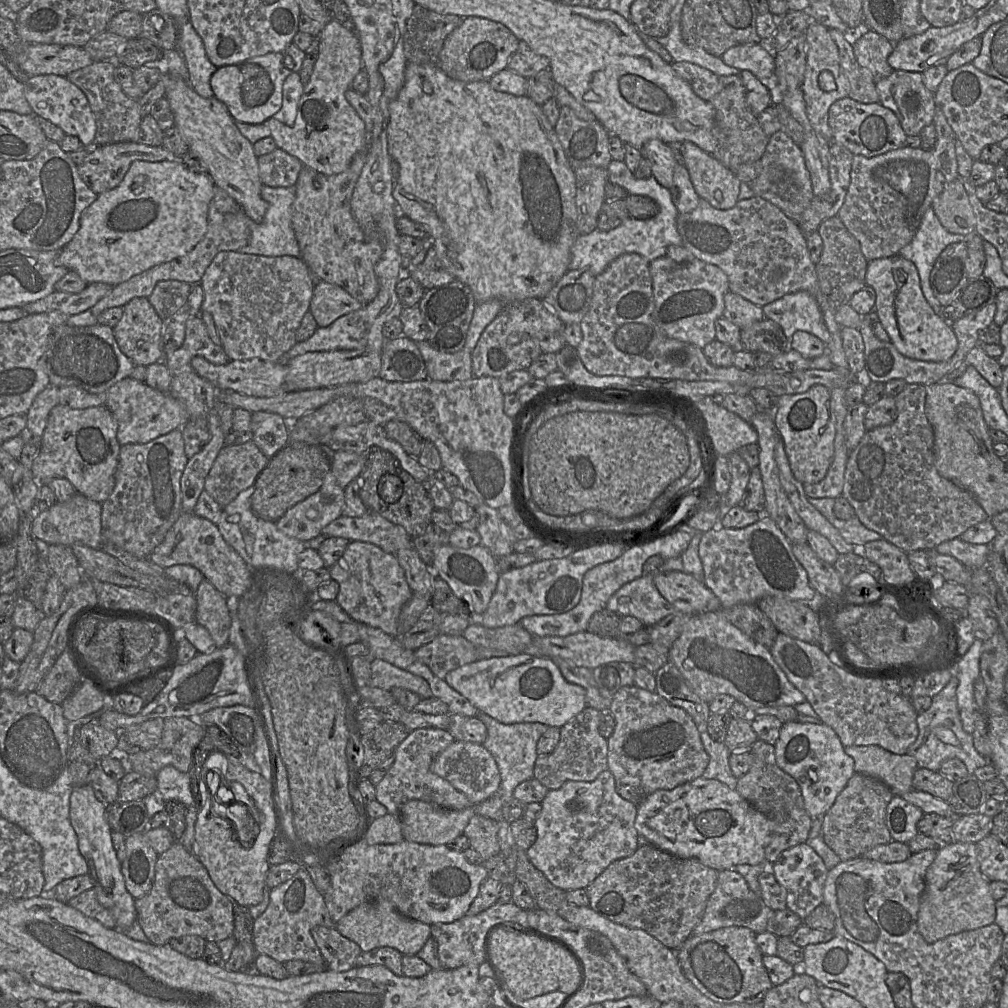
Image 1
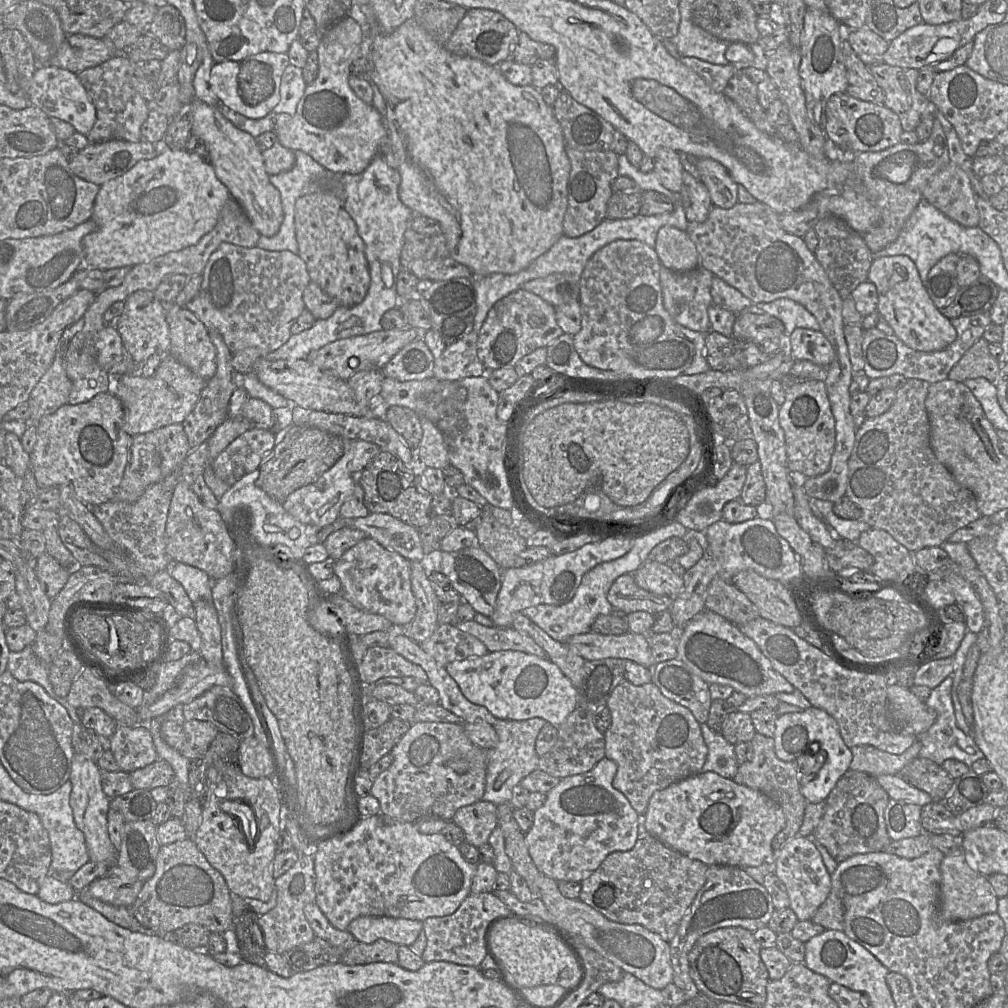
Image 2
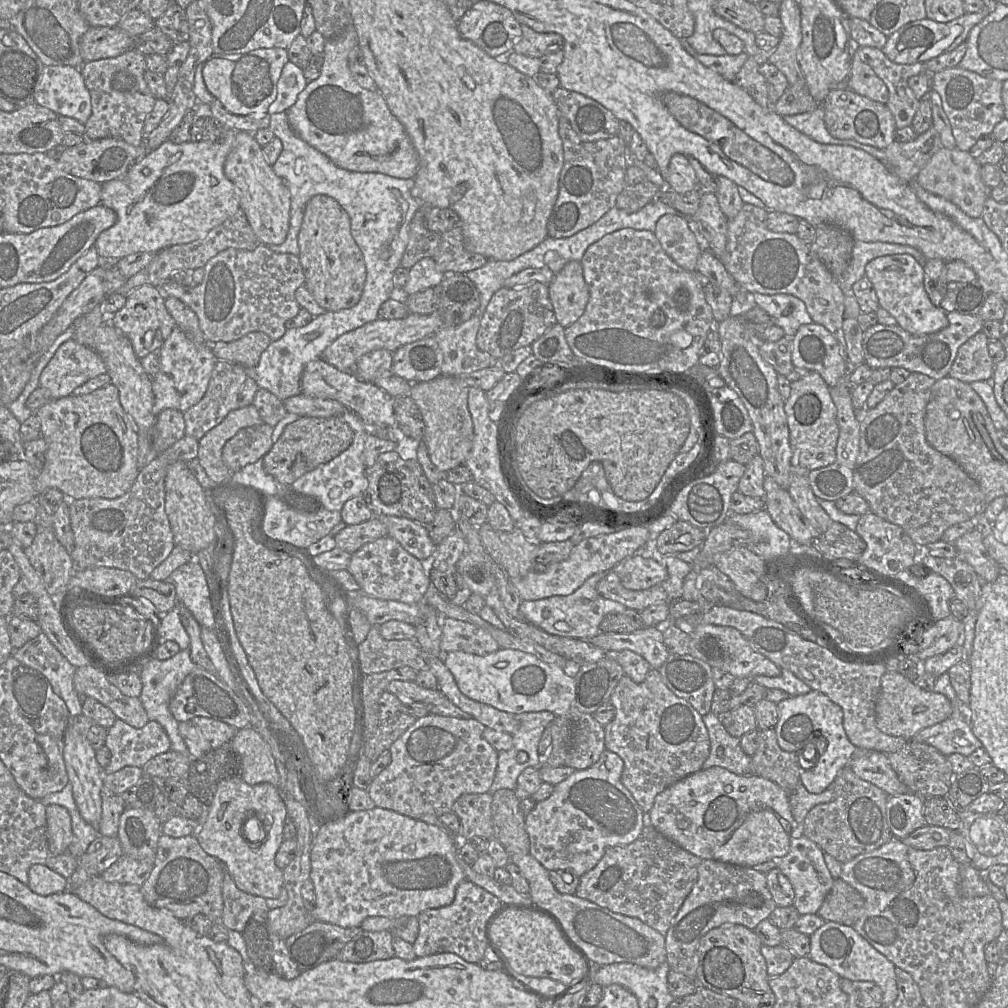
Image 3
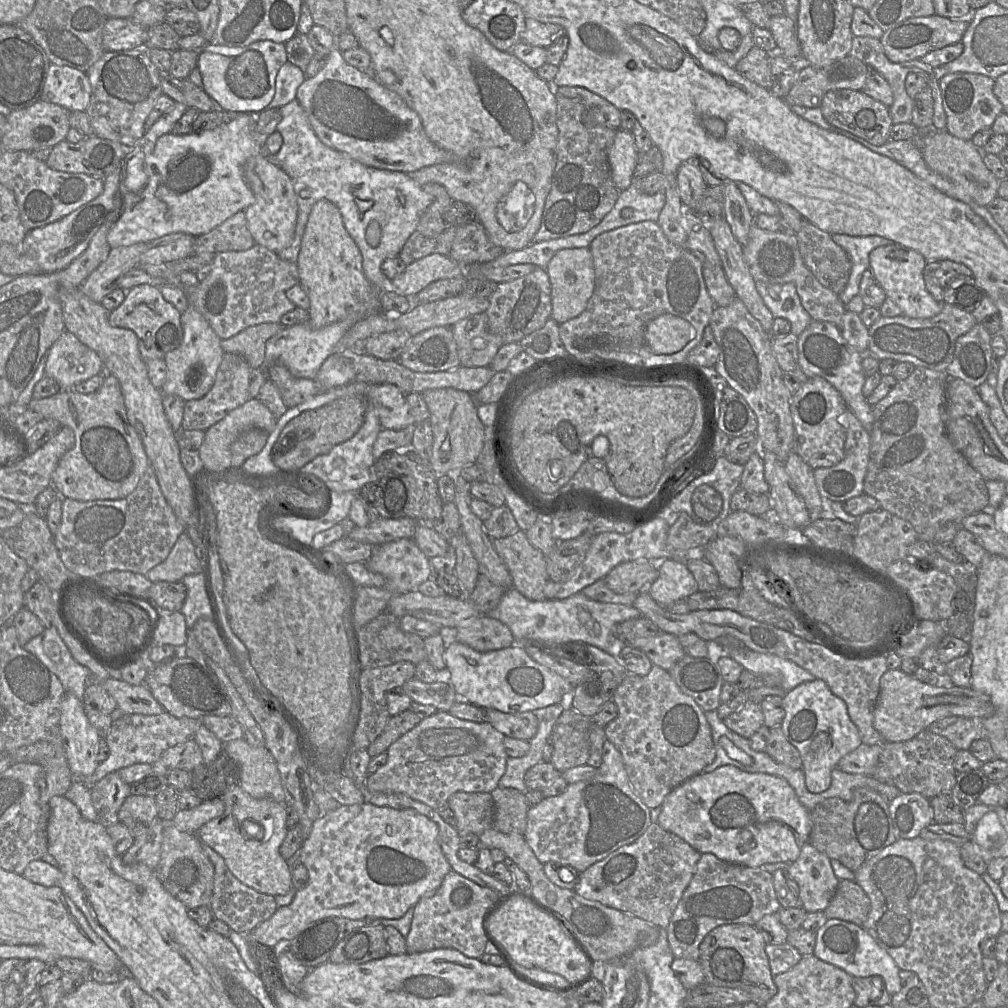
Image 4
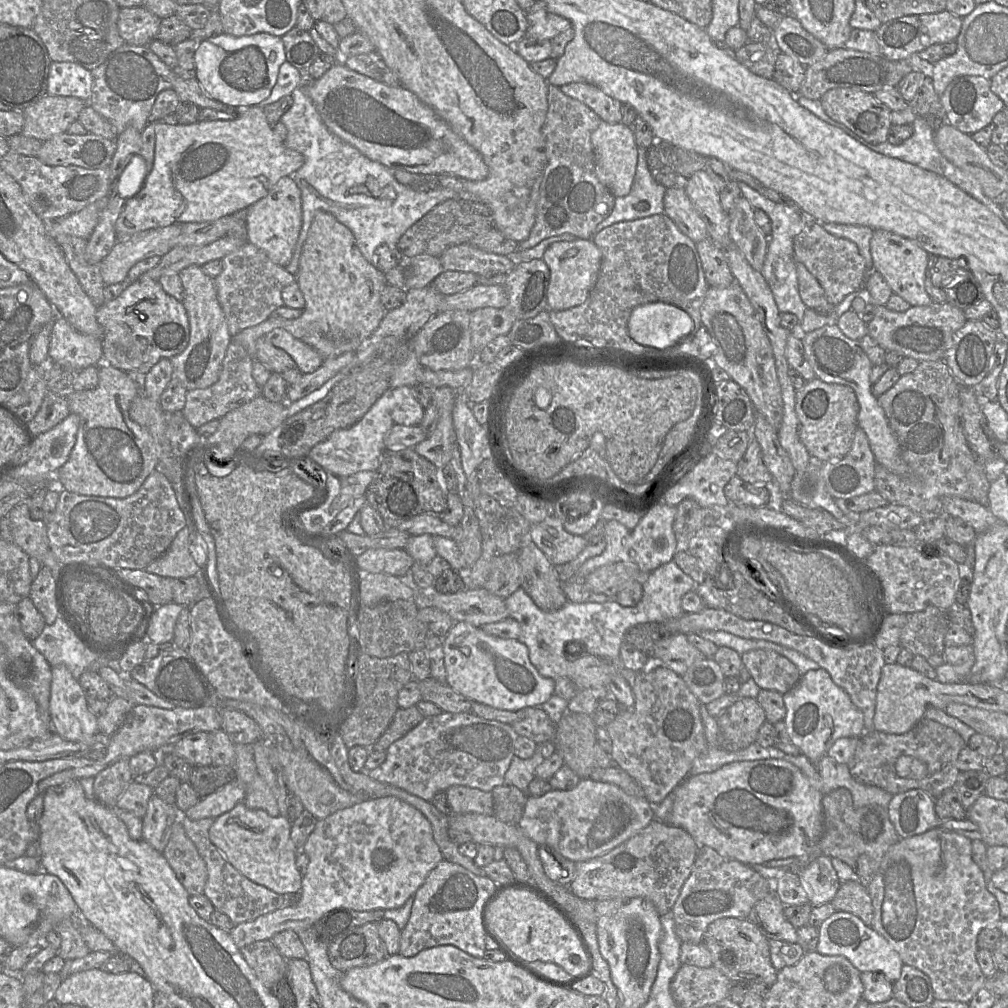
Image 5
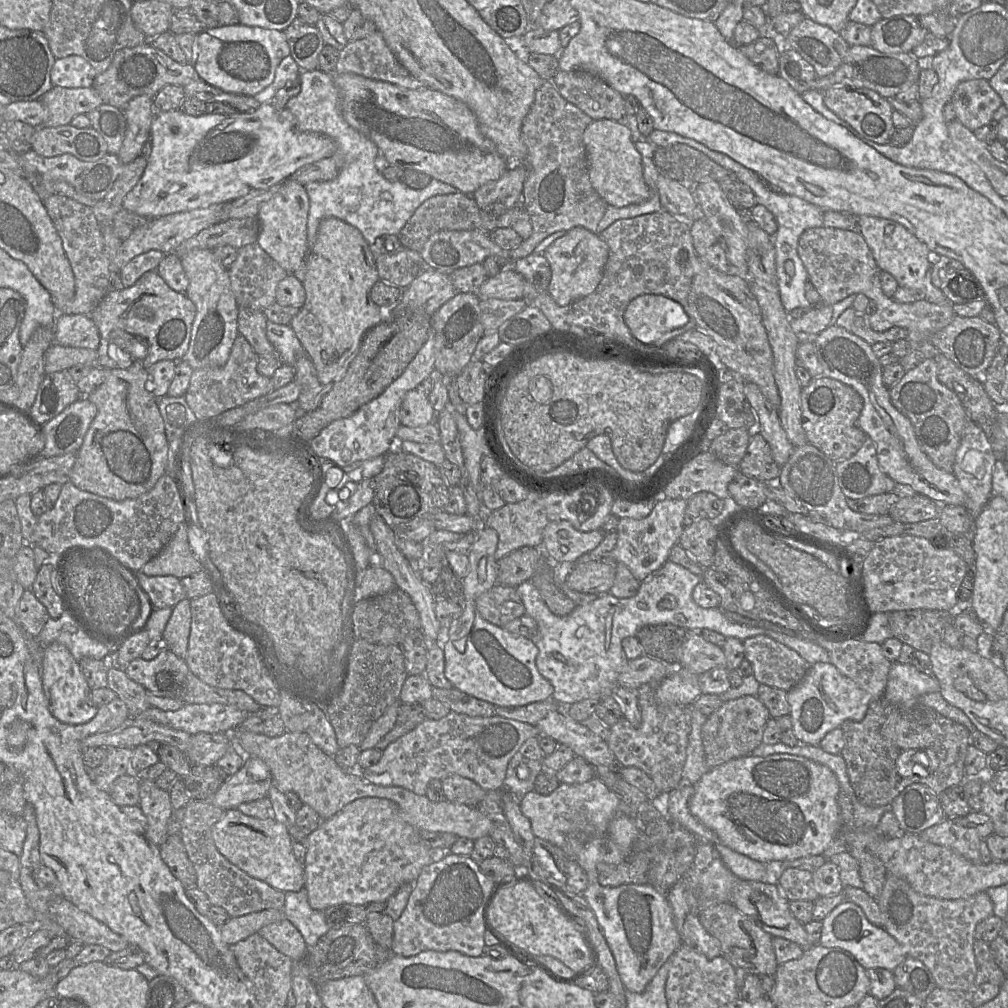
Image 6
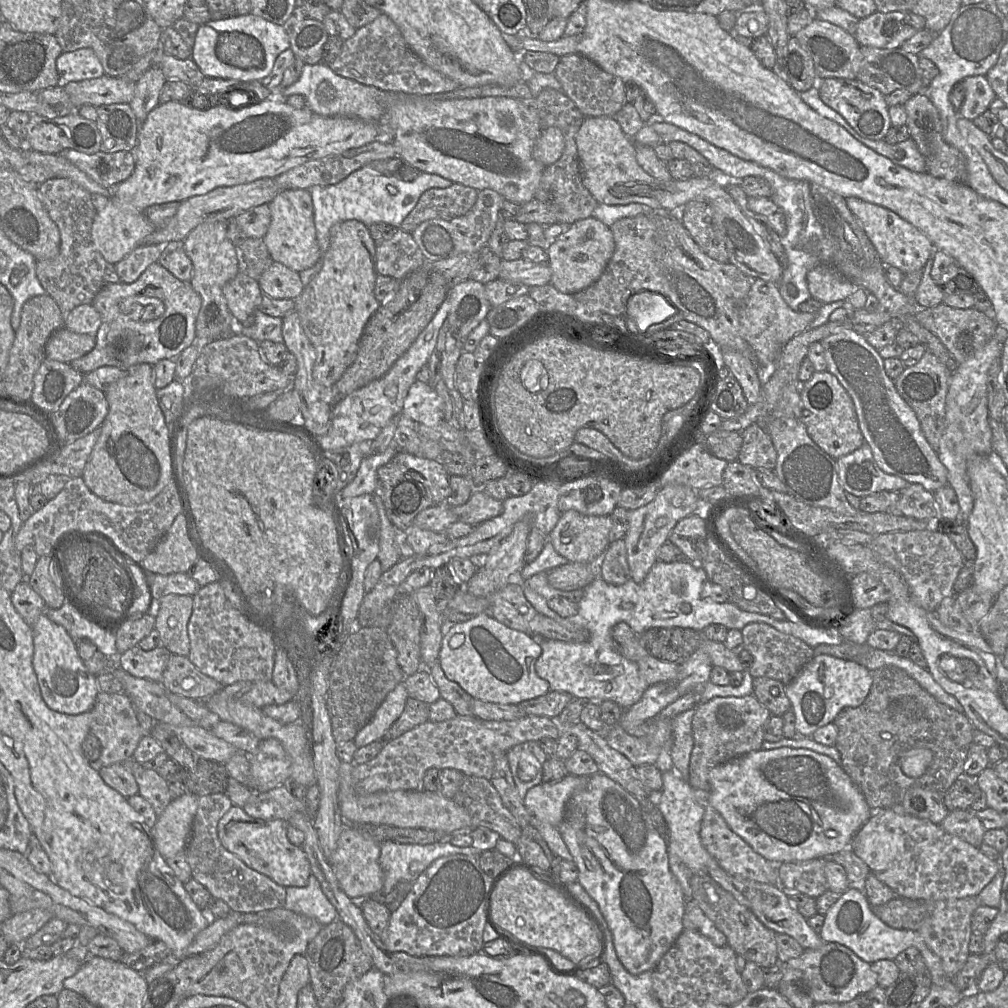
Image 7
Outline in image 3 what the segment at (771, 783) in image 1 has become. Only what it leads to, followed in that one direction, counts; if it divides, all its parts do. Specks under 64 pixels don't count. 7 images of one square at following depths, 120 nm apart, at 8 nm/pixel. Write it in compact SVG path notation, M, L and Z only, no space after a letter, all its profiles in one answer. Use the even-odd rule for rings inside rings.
M775 728L760 730L759 746L751 757L752 774L773 781L788 794L801 783L797 754L781 749Z

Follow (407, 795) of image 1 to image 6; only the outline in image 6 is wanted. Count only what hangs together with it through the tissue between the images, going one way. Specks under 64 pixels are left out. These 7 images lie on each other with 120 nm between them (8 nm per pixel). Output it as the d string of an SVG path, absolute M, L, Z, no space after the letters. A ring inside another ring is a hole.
M450 712L439 720L425 719L416 728L390 743L380 760L362 769L362 777L375 785L402 787L426 795L428 783L456 774L477 783L485 791L502 790L511 758L531 737L540 737L536 725L500 717L470 717Z

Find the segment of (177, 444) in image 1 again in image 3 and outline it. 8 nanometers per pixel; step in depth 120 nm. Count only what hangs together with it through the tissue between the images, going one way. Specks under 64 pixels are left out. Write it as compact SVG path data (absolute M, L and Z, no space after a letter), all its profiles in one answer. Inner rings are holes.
M165 409L157 417L147 434L138 433L139 470L148 465L158 455L184 437L185 423L183 413L175 409Z

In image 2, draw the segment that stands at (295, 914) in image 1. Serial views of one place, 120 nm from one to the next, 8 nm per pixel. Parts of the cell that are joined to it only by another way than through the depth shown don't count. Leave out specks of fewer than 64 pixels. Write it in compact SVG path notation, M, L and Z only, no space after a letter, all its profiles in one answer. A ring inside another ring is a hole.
M303 854L284 874L275 879L277 901L273 909L258 917L267 951L283 954L284 952L312 941L316 936L305 914L306 904L315 902L315 873L312 855Z

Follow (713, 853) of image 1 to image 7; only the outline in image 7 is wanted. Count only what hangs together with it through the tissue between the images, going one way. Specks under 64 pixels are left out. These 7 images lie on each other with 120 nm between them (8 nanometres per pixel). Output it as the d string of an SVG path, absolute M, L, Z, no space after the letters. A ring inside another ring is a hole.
M806 748L748 752L714 767L709 782L707 805L718 811L733 832L769 861L808 861L847 849L855 833L873 813L861 791L837 762Z

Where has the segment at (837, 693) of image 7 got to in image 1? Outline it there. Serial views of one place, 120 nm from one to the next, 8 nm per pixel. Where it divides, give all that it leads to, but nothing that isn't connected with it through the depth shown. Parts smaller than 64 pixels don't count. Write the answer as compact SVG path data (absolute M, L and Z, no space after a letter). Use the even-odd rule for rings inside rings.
M783 723L779 738L773 746L777 765L799 785L805 809L811 819L824 816L855 774L854 760L845 753L835 731L823 723Z

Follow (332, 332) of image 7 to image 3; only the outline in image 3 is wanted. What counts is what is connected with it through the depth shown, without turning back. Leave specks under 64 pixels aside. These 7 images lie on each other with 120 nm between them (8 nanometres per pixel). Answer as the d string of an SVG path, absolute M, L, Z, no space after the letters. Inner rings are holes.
M315 195L307 202L298 245L304 286L321 307L326 311L339 311L358 303L366 281L366 264L351 234L350 217L334 198ZM260 331L250 332L232 342L211 343L217 360L239 364L245 369L256 366L261 354L272 343L270 337Z

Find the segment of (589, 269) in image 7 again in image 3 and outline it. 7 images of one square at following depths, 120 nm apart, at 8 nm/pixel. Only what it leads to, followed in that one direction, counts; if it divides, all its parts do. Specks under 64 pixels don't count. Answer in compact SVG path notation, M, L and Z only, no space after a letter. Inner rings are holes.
M581 261L568 262L548 285L557 323L566 328L584 313L590 298Z

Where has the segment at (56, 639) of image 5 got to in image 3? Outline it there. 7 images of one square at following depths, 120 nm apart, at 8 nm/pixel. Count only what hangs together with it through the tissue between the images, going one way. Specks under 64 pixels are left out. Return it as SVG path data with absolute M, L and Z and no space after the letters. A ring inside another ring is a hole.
M44 633L14 649L13 656L48 679L53 691L66 703L71 717L82 714L82 697L73 682L77 667L59 652Z

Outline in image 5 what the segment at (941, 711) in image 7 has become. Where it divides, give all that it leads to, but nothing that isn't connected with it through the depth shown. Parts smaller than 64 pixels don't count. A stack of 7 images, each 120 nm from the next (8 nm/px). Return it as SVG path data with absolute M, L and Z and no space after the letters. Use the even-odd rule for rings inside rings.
M923 717L904 734L876 730L865 732L847 765L852 777L859 783L879 787L892 795L922 789L937 798L954 787L960 773L957 759L966 745L961 735L952 728Z

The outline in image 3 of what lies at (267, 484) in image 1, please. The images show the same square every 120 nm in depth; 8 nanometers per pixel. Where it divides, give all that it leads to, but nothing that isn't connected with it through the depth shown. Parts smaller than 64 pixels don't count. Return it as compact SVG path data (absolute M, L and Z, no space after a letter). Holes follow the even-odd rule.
M300 417L287 425L277 442L262 457L263 470L279 484L289 488L298 478L331 461L352 443L354 431L342 418Z

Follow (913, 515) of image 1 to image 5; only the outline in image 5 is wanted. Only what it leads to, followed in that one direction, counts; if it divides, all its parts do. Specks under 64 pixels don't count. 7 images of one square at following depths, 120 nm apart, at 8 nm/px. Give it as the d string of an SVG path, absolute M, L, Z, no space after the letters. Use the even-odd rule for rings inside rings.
M942 360L922 361L919 362L913 372L900 376L899 380L889 390L877 398L898 441L900 457L908 466L910 473L909 476L896 475L876 463L874 491L879 493L888 503L910 508L919 514L923 521L945 516L942 498L946 496L954 496L988 505L990 482L985 475L983 463L975 457L969 448L963 432L959 398L961 387Z

